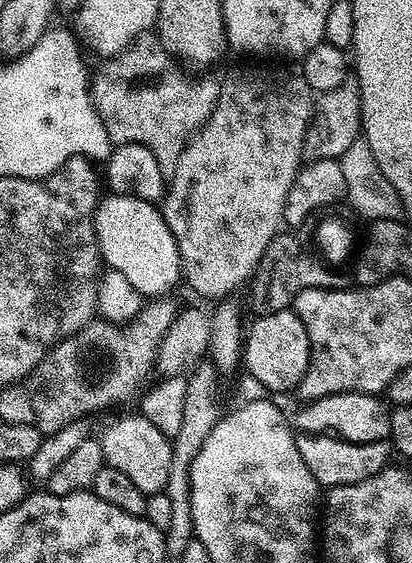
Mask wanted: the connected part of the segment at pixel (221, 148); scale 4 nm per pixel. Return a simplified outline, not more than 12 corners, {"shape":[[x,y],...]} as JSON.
{"shape":[[242,68],[160,204],[182,280],[234,294],[303,163],[301,75]]}

